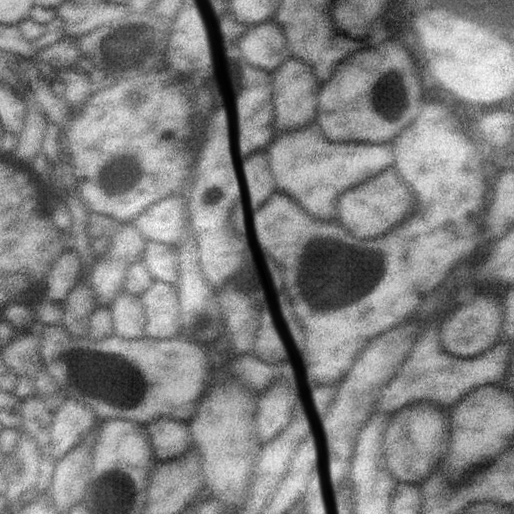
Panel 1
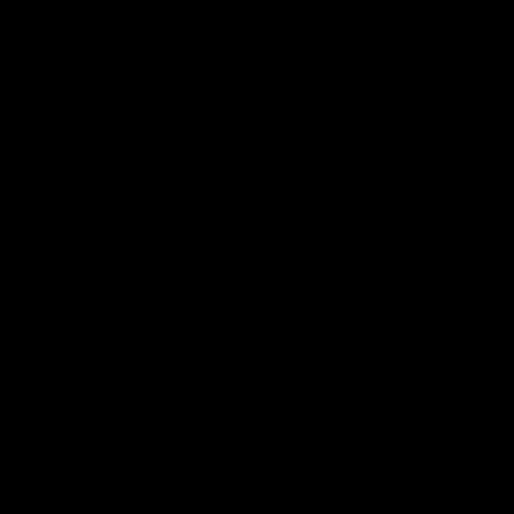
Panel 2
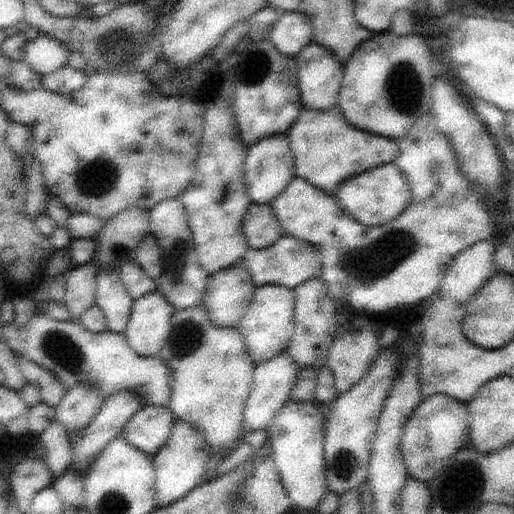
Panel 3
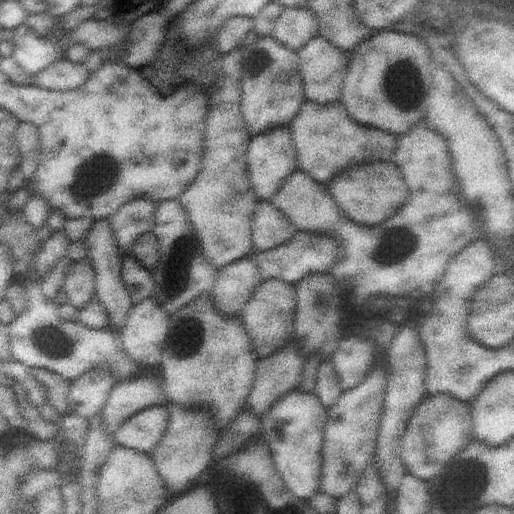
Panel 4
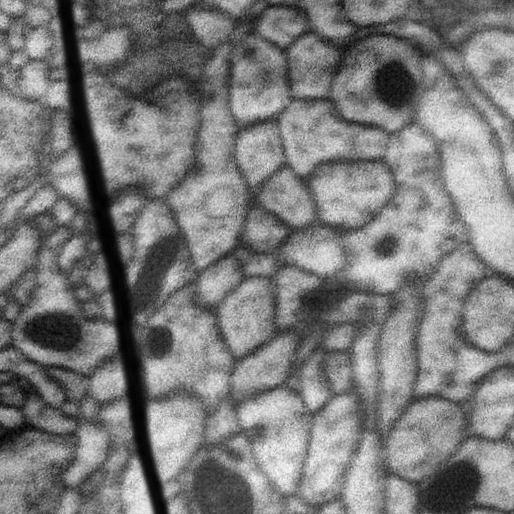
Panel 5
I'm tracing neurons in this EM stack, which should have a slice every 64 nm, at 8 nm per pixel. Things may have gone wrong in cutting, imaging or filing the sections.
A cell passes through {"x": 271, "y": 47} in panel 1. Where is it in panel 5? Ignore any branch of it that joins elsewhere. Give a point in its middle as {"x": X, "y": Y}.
{"x": 281, "y": 26}

